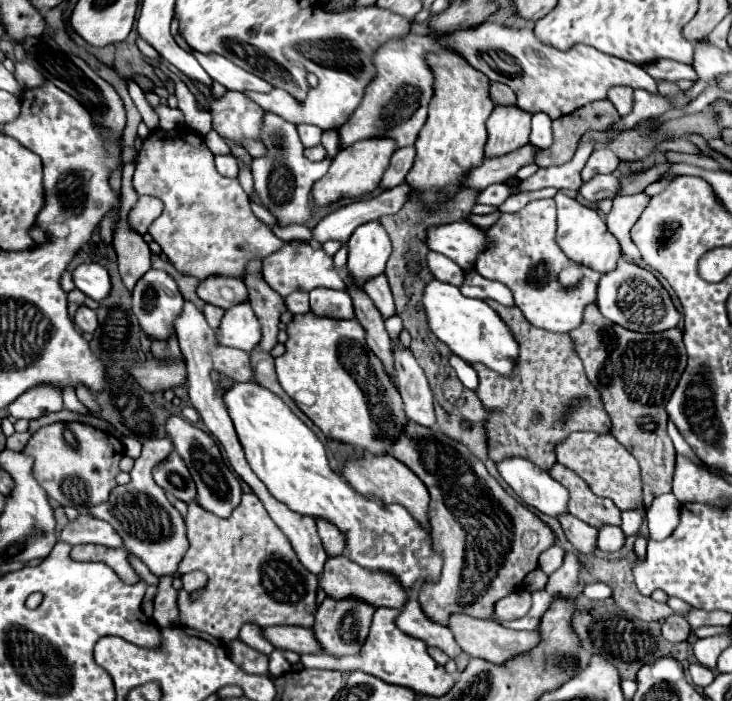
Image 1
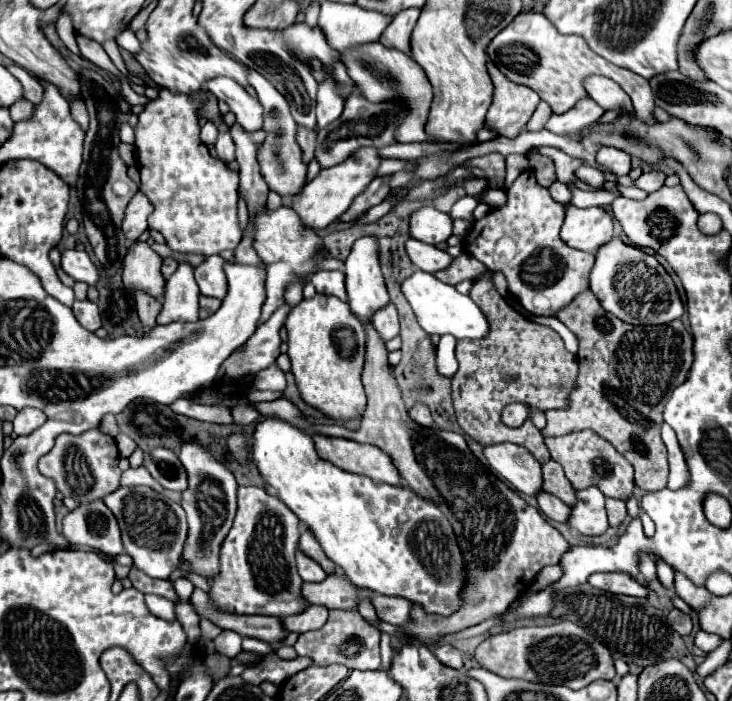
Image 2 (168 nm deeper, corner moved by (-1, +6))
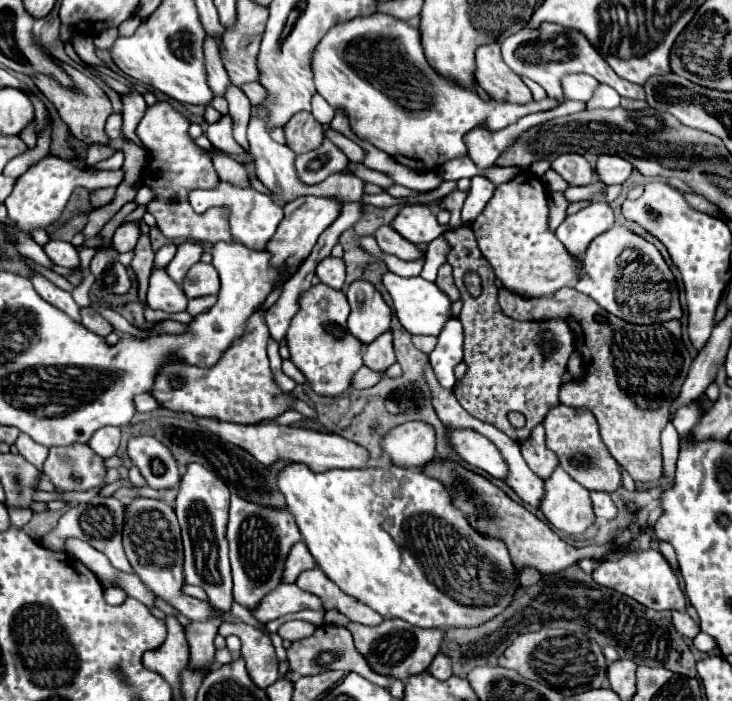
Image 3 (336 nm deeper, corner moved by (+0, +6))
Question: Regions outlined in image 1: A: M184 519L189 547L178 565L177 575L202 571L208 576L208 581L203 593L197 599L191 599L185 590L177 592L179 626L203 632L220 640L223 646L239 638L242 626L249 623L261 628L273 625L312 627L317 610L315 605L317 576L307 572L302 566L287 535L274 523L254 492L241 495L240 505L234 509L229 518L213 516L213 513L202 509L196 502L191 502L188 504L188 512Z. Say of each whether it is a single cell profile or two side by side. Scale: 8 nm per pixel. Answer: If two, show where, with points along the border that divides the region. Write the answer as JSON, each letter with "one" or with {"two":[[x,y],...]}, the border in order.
{"A":"one"}

